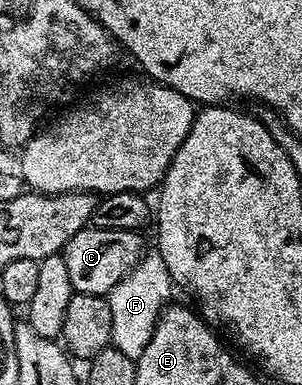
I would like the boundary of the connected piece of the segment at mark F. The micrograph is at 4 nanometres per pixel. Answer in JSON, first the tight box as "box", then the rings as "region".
{"box":[106,253,174,359],"region":[[[158,253],[145,254],[140,264],[118,285],[114,285],[114,289],[106,297],[112,321],[111,346],[126,353],[126,357],[139,359],[142,349],[146,349],[154,333],[161,311],[173,298],[172,291],[174,292],[174,284],[170,277],[170,269],[166,269],[166,261],[162,261]]]}

